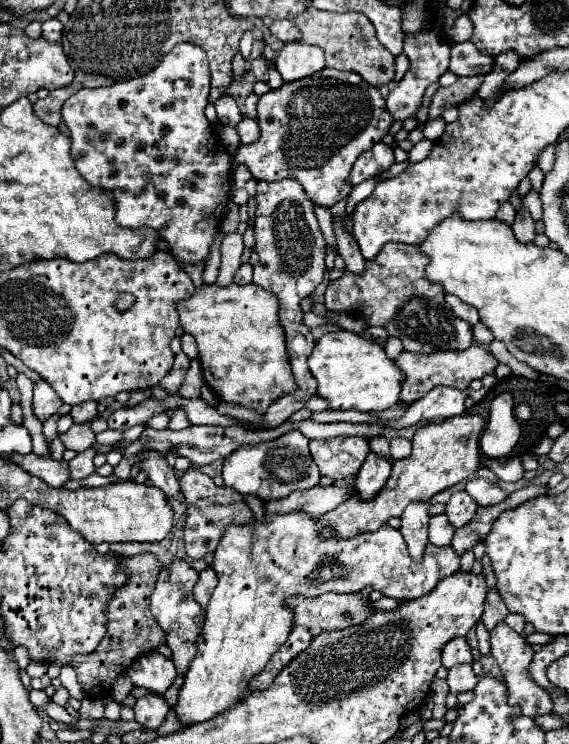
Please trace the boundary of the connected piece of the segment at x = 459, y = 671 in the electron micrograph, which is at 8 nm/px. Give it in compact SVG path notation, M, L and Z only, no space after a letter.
M472 664L466 666L452 666L448 670L448 678L446 678L448 686L450 686L450 692L454 694L460 694L460 692L466 692L466 690L474 690L474 686L478 684L478 676L472 672Z

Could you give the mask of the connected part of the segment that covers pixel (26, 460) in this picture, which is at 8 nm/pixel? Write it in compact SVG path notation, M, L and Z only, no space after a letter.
M34 452L30 454L12 454L8 456L16 466L26 470L32 476L38 476L44 484L52 488L60 488L68 480L68 464L56 462L52 458L40 458Z

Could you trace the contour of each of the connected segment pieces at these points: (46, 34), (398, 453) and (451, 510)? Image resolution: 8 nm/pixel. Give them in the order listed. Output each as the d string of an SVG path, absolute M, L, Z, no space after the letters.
M50 18L42 22L42 38L50 42L60 42L62 38L62 24L56 18Z
M394 438L390 440L390 452L392 452L392 458L394 460L402 460L410 454L410 440L408 438Z
M456 492L446 504L446 516L454 528L460 528L474 518L476 508L478 504L472 500L468 492Z

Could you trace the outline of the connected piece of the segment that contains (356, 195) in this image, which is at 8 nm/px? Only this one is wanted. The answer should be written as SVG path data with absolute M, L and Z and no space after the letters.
M378 176L378 178L368 178L366 182L360 182L358 186L352 188L352 192L350 192L350 196L348 196L348 214L352 214L352 210L354 210L354 206L356 206L358 202L366 200L366 198L372 194L372 190L374 190L374 186L376 186L378 182L380 182L380 176Z

